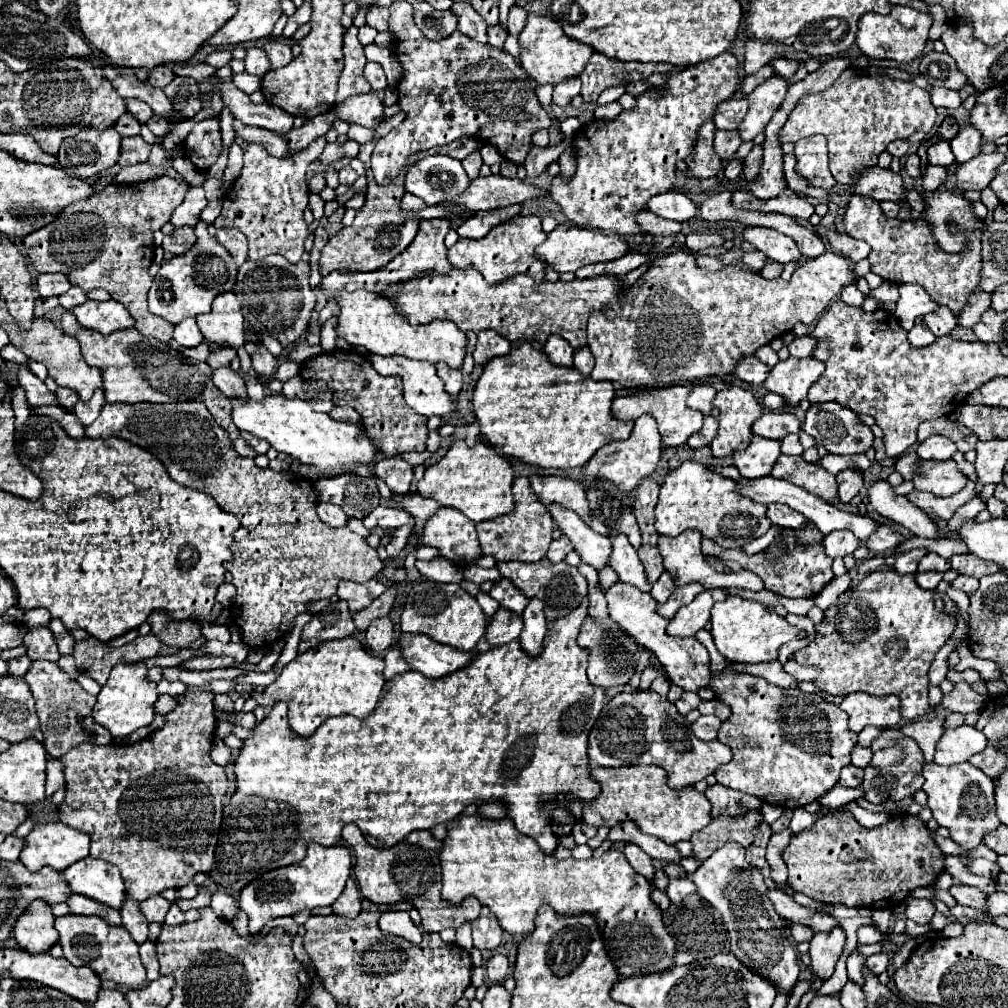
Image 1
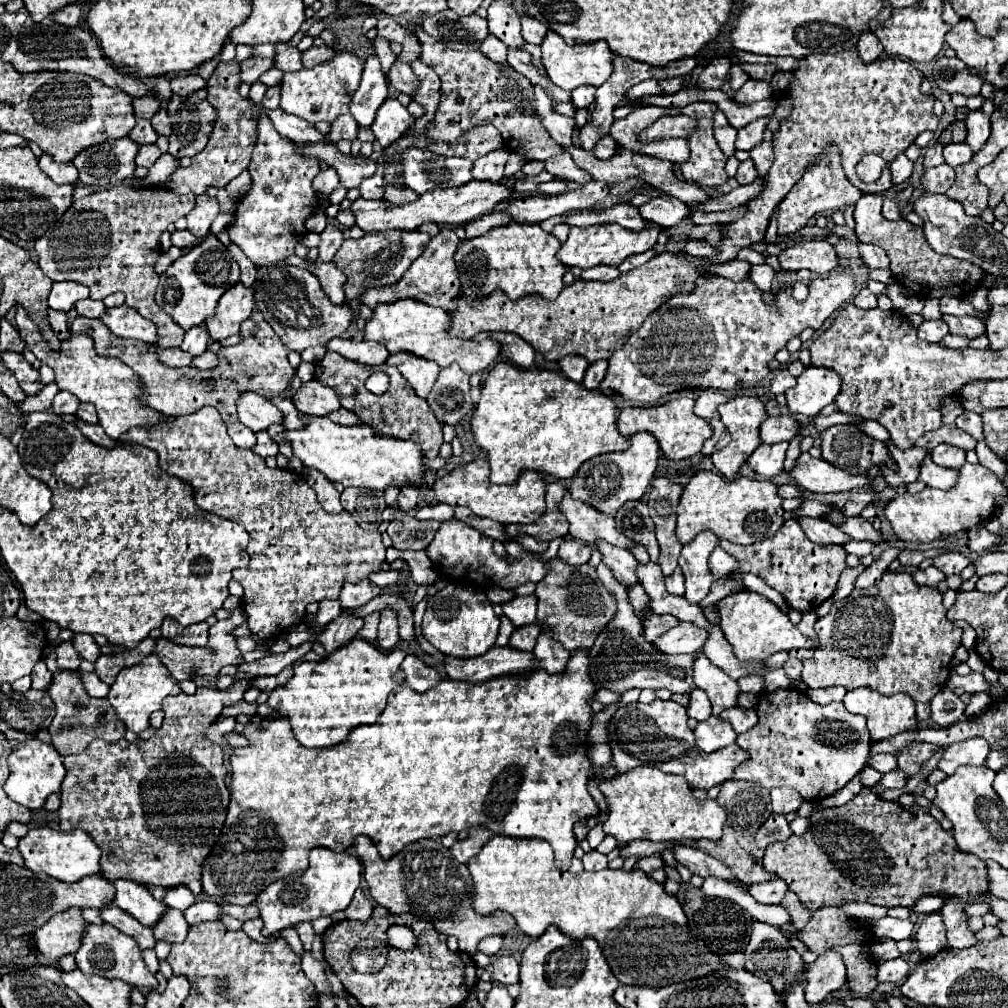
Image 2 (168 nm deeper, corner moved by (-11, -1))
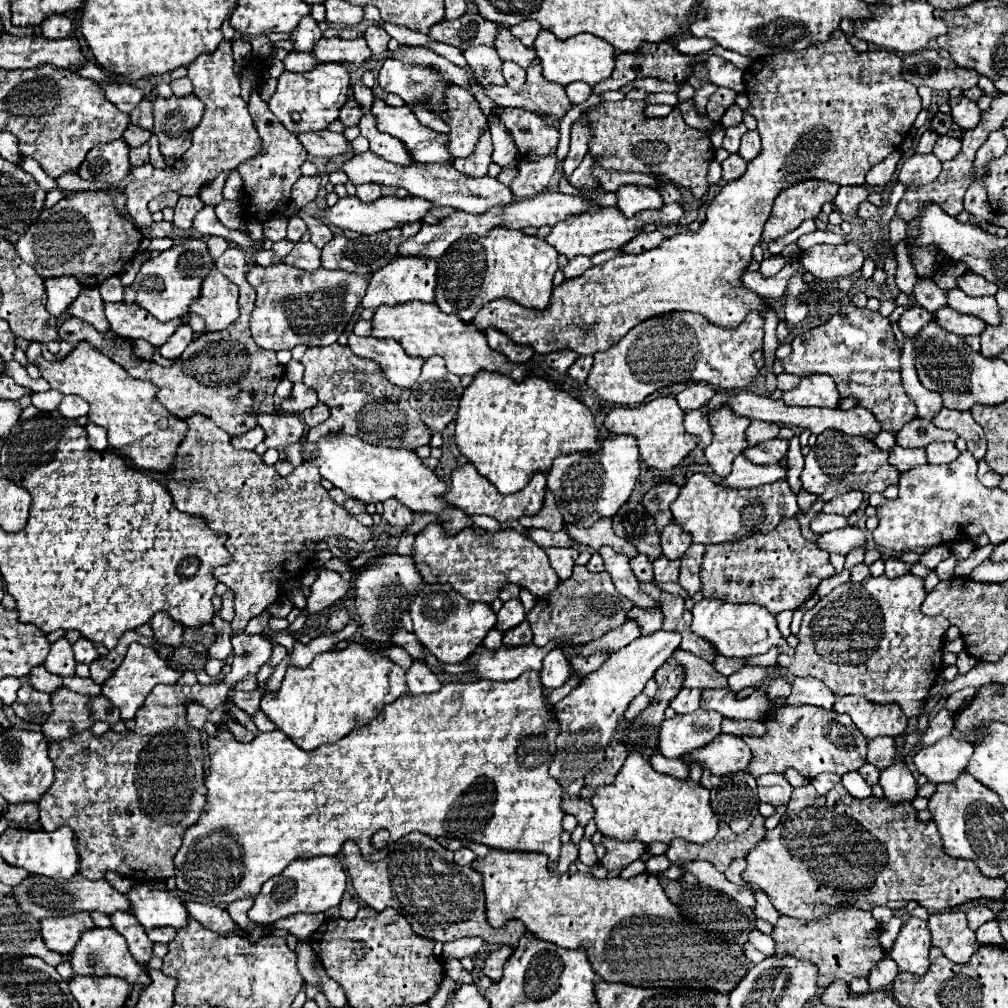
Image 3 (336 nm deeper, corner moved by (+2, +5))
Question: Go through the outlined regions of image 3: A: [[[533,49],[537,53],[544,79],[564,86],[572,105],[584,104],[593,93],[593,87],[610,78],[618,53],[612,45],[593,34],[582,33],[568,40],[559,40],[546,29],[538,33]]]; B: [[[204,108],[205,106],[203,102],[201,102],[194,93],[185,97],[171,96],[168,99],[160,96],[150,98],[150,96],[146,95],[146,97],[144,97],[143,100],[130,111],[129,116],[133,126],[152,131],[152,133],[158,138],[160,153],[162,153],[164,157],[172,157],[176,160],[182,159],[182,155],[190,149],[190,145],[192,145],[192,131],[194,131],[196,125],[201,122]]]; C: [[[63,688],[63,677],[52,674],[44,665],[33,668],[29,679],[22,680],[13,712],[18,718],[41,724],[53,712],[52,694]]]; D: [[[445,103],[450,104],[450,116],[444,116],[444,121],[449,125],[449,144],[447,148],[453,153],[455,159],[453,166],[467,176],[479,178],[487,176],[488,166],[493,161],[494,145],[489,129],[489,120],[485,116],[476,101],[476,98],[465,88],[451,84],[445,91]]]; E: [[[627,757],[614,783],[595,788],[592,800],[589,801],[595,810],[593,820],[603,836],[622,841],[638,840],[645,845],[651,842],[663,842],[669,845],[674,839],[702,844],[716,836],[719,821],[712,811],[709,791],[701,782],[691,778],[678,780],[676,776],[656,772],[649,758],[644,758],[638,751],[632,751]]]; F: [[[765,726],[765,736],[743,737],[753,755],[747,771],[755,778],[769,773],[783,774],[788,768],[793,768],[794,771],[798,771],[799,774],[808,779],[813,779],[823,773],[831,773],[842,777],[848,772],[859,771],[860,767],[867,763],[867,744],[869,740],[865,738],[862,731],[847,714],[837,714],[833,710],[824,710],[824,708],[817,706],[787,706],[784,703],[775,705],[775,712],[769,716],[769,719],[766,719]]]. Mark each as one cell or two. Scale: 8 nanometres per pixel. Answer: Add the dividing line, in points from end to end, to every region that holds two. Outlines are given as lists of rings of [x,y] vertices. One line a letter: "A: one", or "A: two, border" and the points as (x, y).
A: two, border (565, 87), (569, 83), (578, 80), (588, 83), (592, 87)
B: two, border (152, 98), (153, 127), (151, 130)
C: two, border (27, 680), (32, 686), (51, 695)
D: two, border (487, 123), (479, 133), (473, 150), (470, 153), (455, 158)
E: one
F: one

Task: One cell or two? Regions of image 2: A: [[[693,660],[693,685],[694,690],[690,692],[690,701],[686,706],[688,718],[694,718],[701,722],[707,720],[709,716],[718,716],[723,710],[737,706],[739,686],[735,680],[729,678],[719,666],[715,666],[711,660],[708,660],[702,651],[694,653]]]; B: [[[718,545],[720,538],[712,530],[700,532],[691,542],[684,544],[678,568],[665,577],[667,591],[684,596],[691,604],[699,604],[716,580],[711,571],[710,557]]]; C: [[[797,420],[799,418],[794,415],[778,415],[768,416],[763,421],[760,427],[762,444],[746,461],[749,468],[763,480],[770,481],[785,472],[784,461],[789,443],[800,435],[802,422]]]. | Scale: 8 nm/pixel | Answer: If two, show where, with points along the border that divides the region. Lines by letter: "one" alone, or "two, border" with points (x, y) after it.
A: two, border (694, 688), (698, 687), (706, 693), (711, 705), (712, 714)
B: two, border (679, 566), (683, 576), (684, 595)
C: two, border (762, 443), (776, 443), (784, 440), (788, 443)

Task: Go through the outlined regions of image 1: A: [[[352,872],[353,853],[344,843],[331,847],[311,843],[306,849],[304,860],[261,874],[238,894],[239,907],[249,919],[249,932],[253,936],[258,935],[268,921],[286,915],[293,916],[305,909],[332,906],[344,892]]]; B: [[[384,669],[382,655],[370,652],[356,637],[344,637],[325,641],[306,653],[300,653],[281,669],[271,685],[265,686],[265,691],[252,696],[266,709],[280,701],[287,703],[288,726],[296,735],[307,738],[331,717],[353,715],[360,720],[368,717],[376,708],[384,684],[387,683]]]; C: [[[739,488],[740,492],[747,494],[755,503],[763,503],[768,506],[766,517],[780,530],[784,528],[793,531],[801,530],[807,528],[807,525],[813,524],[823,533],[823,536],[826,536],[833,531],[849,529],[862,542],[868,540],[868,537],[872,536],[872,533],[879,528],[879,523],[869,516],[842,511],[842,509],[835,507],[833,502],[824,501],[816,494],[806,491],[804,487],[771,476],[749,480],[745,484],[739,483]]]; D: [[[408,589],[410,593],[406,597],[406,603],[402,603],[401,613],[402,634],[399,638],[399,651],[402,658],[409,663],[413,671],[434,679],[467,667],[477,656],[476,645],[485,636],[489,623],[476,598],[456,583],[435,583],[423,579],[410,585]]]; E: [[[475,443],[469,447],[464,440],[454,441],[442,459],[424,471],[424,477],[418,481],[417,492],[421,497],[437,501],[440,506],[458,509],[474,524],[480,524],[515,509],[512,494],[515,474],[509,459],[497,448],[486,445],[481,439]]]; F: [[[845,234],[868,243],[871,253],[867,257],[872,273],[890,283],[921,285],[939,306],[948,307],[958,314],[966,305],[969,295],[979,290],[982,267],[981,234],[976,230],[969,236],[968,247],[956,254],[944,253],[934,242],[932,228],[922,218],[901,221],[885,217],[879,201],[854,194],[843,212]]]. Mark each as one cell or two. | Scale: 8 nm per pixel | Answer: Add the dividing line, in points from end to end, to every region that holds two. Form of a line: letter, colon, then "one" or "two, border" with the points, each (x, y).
A: one
B: one
C: two, border (767, 505), (775, 502), (787, 504), (801, 512), (813, 523)
D: two, border (402, 633), (426, 634), (433, 640), (442, 644), (448, 644), (459, 650), (474, 650)
E: one
F: one

